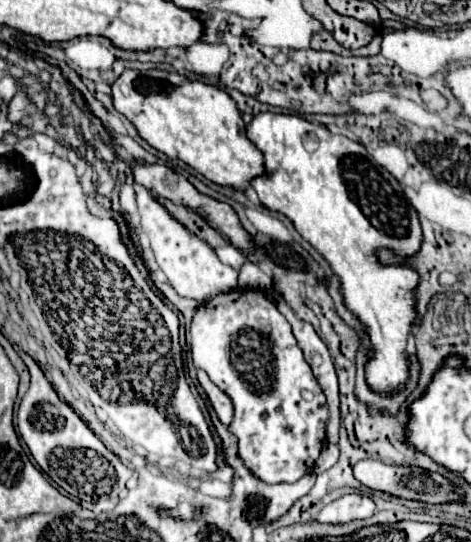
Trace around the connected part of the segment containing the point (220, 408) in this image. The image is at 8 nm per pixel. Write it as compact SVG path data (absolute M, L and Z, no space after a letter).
M197 369L197 379L199 379L201 387L205 389L205 393L207 393L207 397L209 397L209 401L211 401L215 413L217 413L217 417L221 419L221 423L223 423L225 427L229 427L229 423L233 421L233 401L229 399L229 395L225 395L225 393L209 379L209 375L207 375L203 369Z

